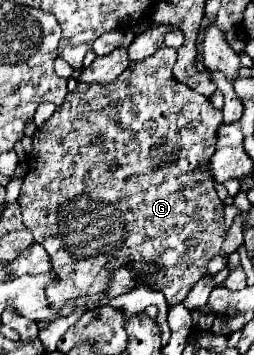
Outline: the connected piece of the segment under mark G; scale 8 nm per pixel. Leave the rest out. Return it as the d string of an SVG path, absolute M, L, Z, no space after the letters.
M159 47L153 55L147 59L135 61L137 65L125 69L113 83L101 85L101 83L77 83L75 91L71 91L65 101L55 109L53 117L45 121L33 135L33 151L31 151L31 163L29 171L23 179L21 193L19 193L19 205L23 211L23 223L25 227L33 233L35 243L39 243L51 257L53 263L53 273L57 275L57 283L47 287L47 299L51 305L57 309L63 307L69 299L77 299L81 295L95 295L107 287L109 281L109 271L125 265L129 261L151 261L157 265L167 267L163 275L157 277L159 287L163 289L168 306L179 304L186 297L191 288L205 275L207 271L207 261L219 255L221 243L225 241L225 227L223 227L223 203L217 197L215 191L215 179L211 175L211 151L215 151L215 131L219 129L223 115L221 111L213 109L207 97L201 93L189 89L187 85L175 81L171 75L173 63L175 63L175 49L171 47Z

